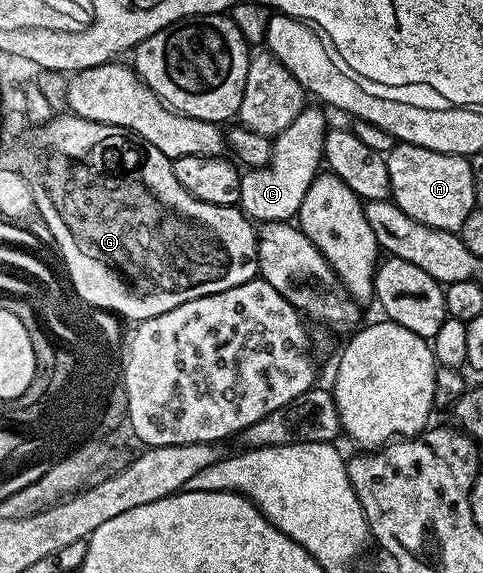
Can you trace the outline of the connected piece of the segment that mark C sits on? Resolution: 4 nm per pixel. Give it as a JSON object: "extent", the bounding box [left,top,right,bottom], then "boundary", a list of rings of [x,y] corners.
{"extent":[238,108,329,222],"boundary":[[[303,108],[274,138],[270,165],[262,169],[248,168],[240,176],[238,208],[242,209],[252,222],[291,221],[298,218],[299,208],[305,199],[305,191],[309,191],[324,164],[323,144],[326,141],[329,124],[326,115],[322,113],[324,110],[319,109]]]}

